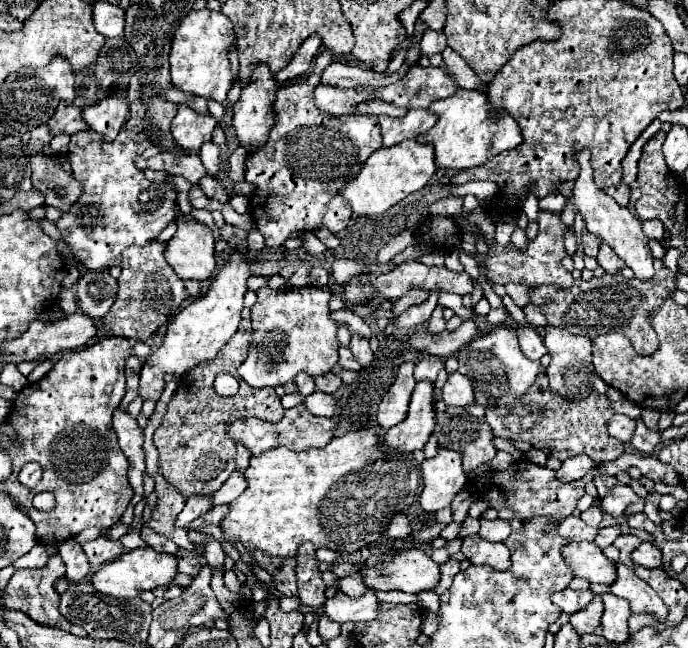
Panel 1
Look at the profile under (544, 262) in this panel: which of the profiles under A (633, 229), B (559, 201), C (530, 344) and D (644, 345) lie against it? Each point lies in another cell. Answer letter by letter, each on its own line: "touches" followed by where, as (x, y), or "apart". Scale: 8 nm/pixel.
A: touches (562, 221)
B: touches (550, 210)
C: apart
D: touches (555, 285)

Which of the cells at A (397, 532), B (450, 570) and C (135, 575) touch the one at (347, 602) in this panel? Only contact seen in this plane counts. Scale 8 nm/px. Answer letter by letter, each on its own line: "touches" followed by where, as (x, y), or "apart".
A: apart
B: apart
C: apart

